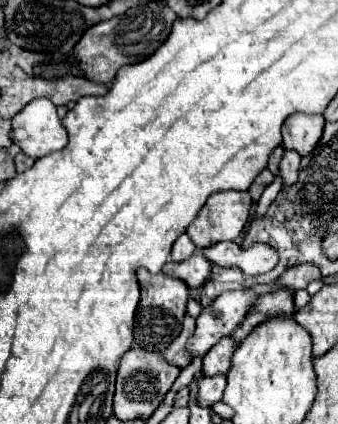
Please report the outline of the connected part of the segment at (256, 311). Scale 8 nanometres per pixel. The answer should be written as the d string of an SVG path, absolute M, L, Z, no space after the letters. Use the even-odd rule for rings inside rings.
M277 290L275 294L263 294L257 298L255 306L247 312L247 322L241 322L237 330L231 332L235 342L241 342L261 320L271 316L293 316L293 292L291 290Z

